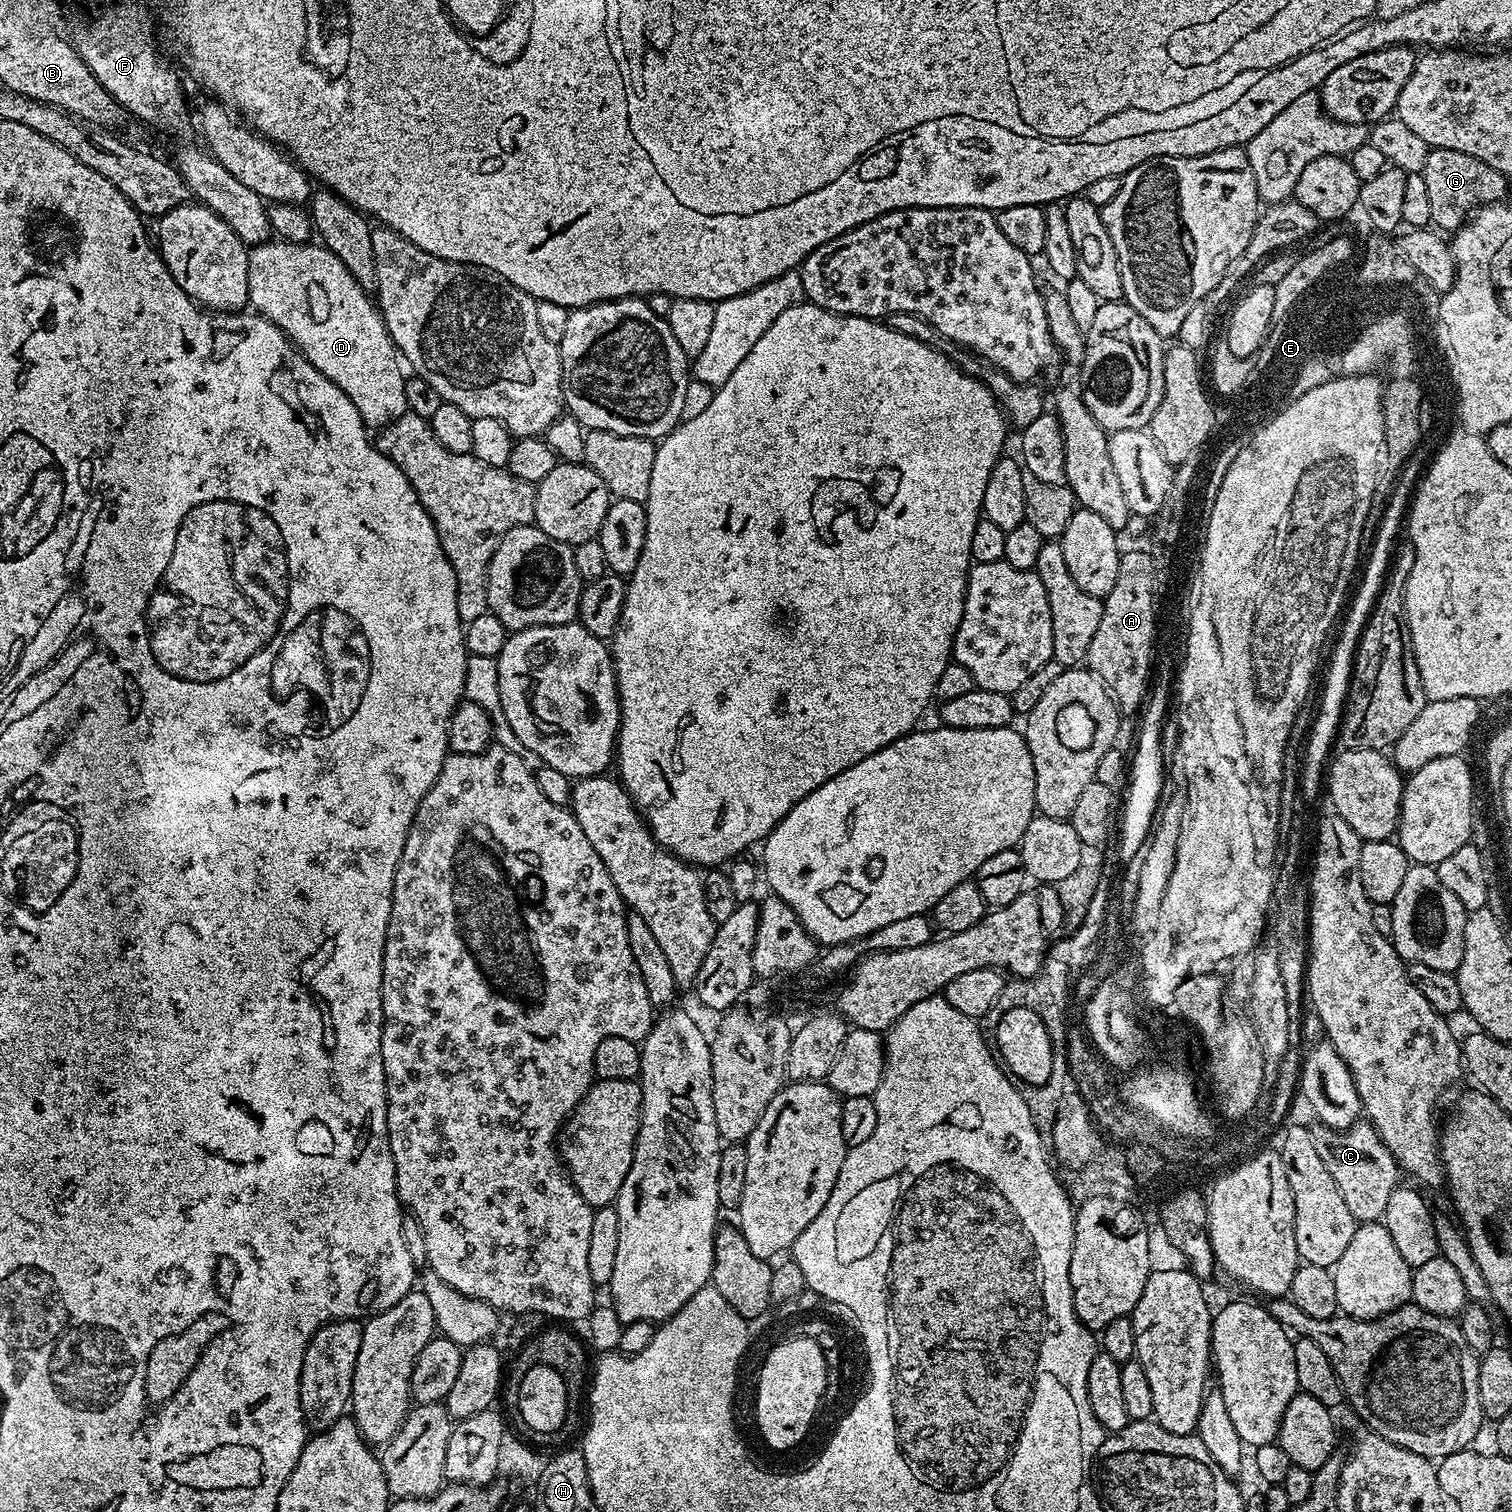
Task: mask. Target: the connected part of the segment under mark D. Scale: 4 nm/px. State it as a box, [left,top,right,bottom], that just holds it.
[248,238,408,429]

